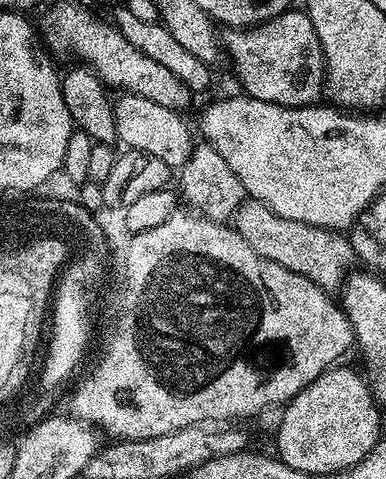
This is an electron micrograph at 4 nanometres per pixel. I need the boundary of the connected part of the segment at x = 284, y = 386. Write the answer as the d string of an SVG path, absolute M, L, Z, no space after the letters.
M178 210L171 218L167 218L167 222L163 222L163 226L155 226L155 230L132 233L128 238L130 240L118 254L117 261L116 256L112 261L111 279L107 284L109 293L106 294L105 305L101 308L102 318L109 320L109 329L105 332L105 349L102 350L97 365L85 377L80 377L81 385L77 384L71 392L72 415L102 433L105 431L109 438L159 438L159 434L171 434L192 424L206 424L208 420L233 422L241 418L237 416L253 416L256 412L263 411L268 404L284 405L308 384L315 382L315 378L322 376L328 368L334 367L340 361L337 359L349 347L354 347L351 322L345 316L340 303L334 297L332 300L329 297L332 295L326 289L315 286L315 282L287 270L287 266L279 266L279 262L271 262L255 254L255 250L251 250L251 246L247 246L247 242L243 242L241 235L228 223L208 220L207 217L196 215L189 210Z

